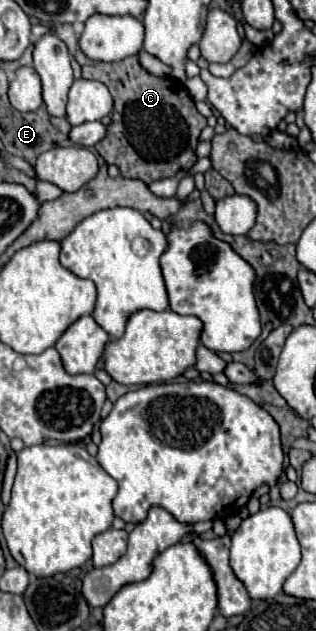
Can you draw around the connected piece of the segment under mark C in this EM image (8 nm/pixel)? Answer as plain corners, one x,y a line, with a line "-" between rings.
138,54
120,62
94,62
82,66
82,78
100,80
114,98
112,122
100,144
98,154
120,168
126,178
140,178
146,184
172,178
180,168
196,164
196,146
206,118
196,110
186,86
172,76
152,76
142,68

